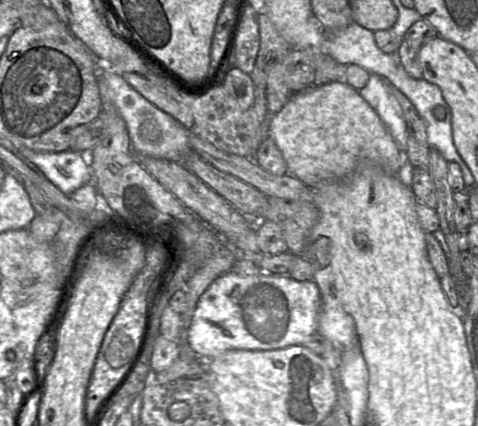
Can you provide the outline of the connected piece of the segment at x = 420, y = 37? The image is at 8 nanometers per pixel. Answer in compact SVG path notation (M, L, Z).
M423 18L415 22L405 33L397 55L406 72L414 79L423 79L419 62L421 47L437 37L437 30Z

